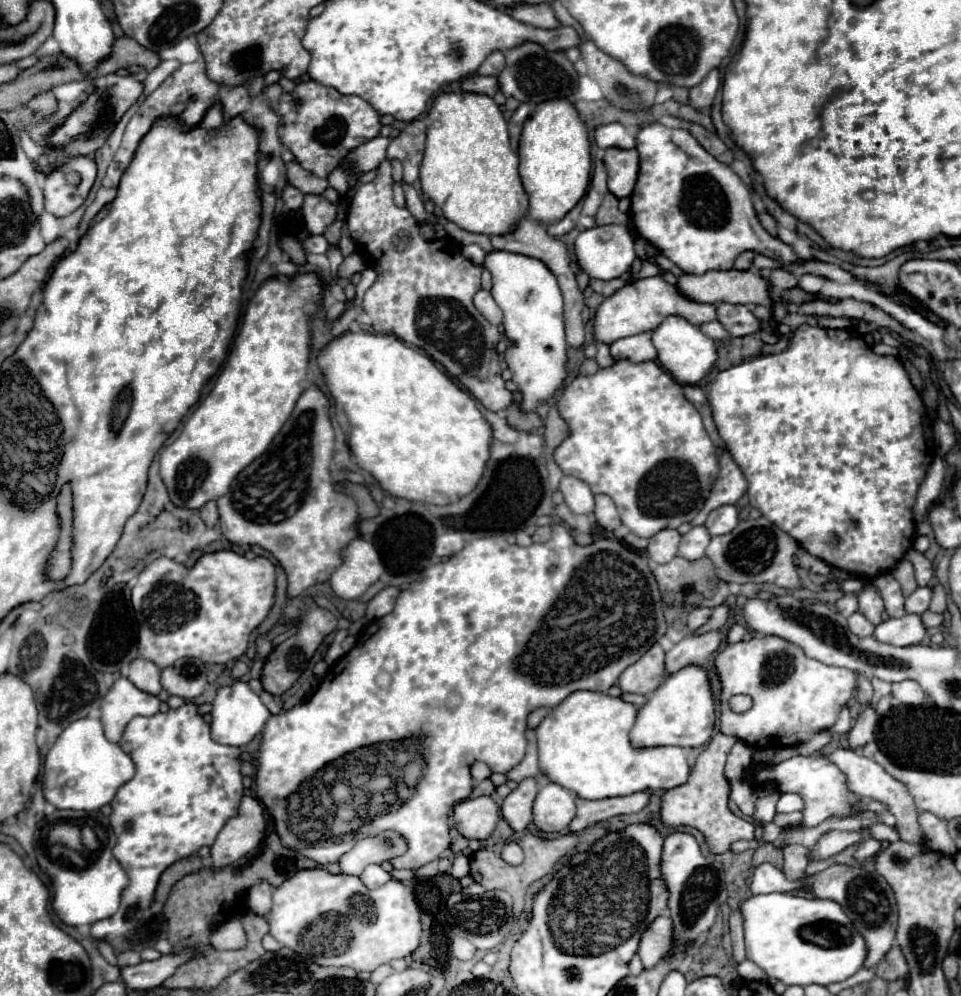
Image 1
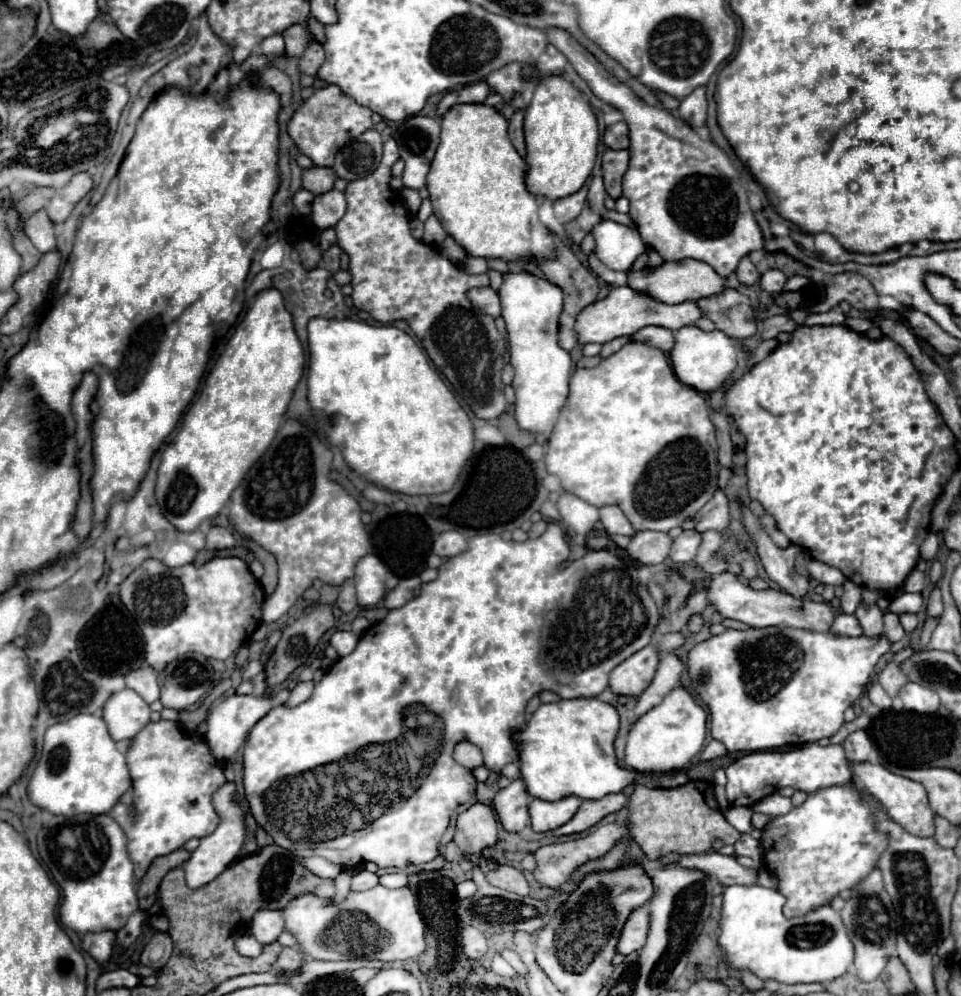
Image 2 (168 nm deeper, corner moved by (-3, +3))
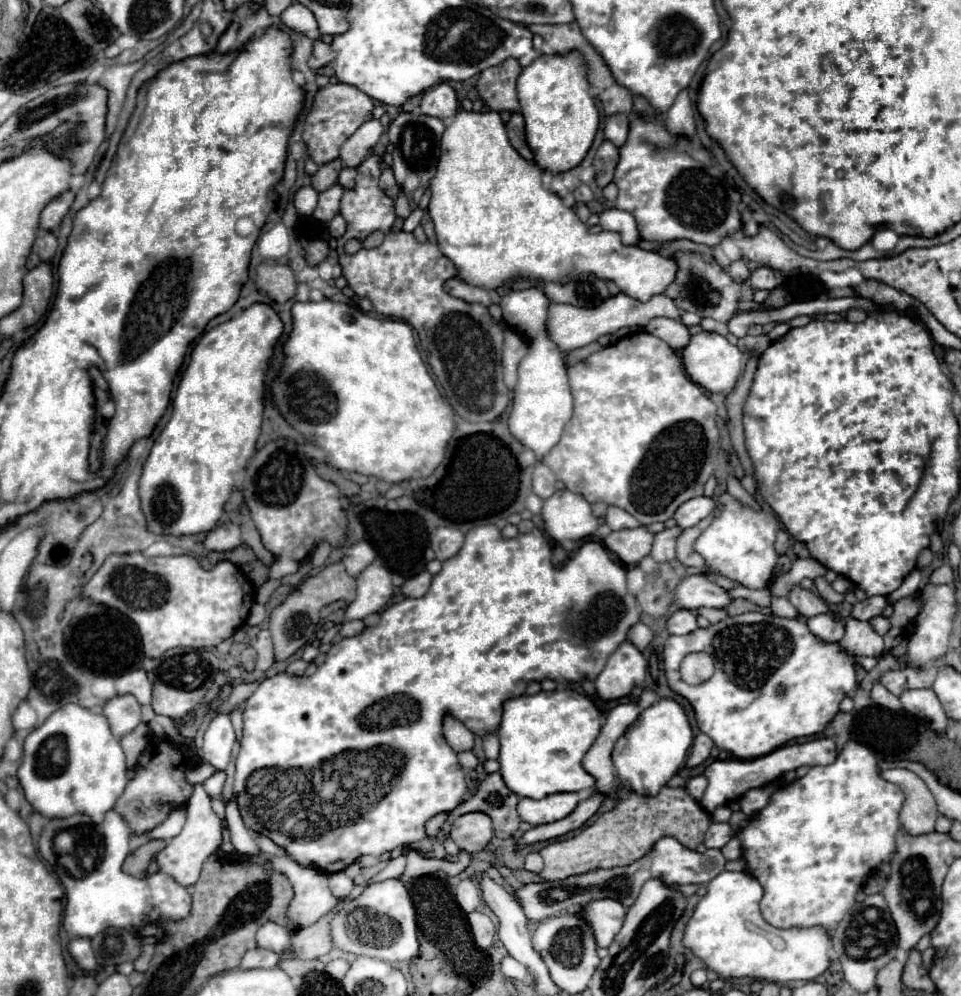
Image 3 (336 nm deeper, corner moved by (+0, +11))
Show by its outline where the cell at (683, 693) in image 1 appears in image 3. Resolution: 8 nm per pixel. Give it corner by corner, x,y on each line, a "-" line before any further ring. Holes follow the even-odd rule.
664,697
644,709
636,723
630,725
626,733
616,741
612,753
612,761
622,787
642,795
656,795
668,783
668,779
676,775
680,767
684,767
692,739
694,735
688,713
678,701

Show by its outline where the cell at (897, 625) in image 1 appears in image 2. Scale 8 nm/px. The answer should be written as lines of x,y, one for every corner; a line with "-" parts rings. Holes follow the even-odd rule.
765,627
765,629
747,629
747,631
737,631
737,629
725,629
721,635
715,635
703,643
697,643
689,653
687,653
687,673
689,677
699,677
701,669
709,669
709,681
701,683
697,693
701,697
701,701
709,707
711,713
711,737
721,741
725,745
725,749
729,753
733,751
769,751
769,749
779,749
779,747
787,747
787,745
803,745
803,743
811,743
811,741
819,741
823,737
831,737
839,731
839,727
845,723
843,713
849,705
853,705
853,701
857,697
861,697
861,693
865,691
871,673
879,661
881,655
885,655
891,649
889,641
881,635
881,637
837,637
837,635
829,635
829,633
813,633
807,629
793,629
793,627

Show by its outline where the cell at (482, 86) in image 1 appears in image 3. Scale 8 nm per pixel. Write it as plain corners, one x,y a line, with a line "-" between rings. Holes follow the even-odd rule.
440,83
428,89
422,97
422,113
438,119
448,119
458,111
456,91
448,83

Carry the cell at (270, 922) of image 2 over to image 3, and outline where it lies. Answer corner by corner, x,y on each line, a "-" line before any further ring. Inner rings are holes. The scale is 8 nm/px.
272,921
264,923
256,933
256,943
262,949
272,949
282,953
288,947
288,941
290,941
290,931
286,931
284,927

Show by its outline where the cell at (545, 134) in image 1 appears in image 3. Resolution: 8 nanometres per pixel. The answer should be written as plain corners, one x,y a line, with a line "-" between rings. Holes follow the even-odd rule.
580,53
538,57
518,77
518,99
534,163
550,173
566,173
578,167
594,141
600,119
594,99
588,93
584,57

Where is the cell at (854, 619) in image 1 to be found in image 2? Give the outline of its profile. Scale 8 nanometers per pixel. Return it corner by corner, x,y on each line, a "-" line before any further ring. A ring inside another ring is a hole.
839,613
833,621
833,635
843,635
843,637
859,637
863,635
861,627
859,627
859,621
855,615
845,615
845,613

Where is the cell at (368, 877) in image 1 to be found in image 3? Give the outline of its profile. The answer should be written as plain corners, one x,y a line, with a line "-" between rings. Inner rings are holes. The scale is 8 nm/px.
338,871
338,873
330,875
330,889
332,889
334,895
344,897
352,891
352,887
354,887
354,881
344,871

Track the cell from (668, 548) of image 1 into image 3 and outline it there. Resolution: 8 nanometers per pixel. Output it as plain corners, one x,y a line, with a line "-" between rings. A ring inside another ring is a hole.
636,527
636,529
622,529
622,531
612,531
606,539
604,545
610,547
626,565
636,565
640,559
650,555
654,543
654,533
648,527

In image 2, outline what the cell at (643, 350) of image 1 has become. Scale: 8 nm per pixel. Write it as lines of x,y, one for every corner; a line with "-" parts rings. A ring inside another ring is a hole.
643,327
641,331
637,331
633,335
633,341
641,341
647,345
653,345
665,353
669,353
673,349
673,331
665,329
665,327

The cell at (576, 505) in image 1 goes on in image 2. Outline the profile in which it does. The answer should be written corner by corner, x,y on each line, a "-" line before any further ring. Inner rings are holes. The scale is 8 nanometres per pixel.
563,493
559,497
557,511
561,515
563,525
577,535
587,535
589,531
593,531
593,525
599,521
599,509
571,493

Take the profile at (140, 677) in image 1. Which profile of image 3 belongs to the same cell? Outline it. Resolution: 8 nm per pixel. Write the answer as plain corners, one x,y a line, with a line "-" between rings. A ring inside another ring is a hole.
134,669
134,671
118,677
116,679
116,691
118,693
132,693
134,697
138,697
138,701
142,705
152,701
152,683
148,681
144,669

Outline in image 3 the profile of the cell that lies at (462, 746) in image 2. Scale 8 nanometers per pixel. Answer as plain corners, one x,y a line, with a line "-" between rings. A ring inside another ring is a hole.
446,717
444,721
444,737
448,741
448,745
456,751
456,753
462,753
462,751
472,751
474,747
474,733
468,731
458,719
454,717

